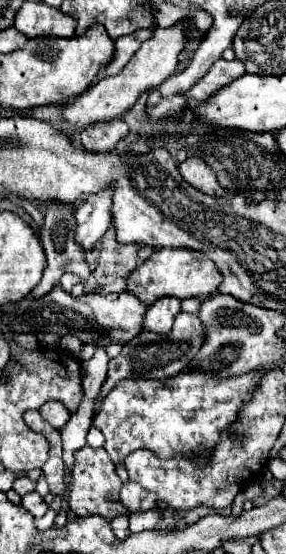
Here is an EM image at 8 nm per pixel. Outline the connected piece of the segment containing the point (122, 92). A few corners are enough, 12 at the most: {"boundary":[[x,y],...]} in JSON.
{"boundary":[[183,21],[155,27],[119,75],[101,79],[63,117],[79,129],[119,119],[175,73]]}

